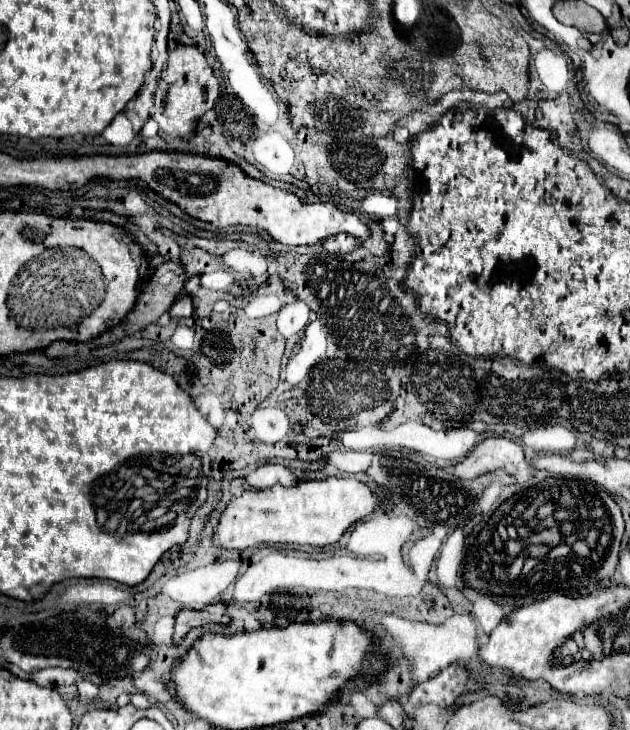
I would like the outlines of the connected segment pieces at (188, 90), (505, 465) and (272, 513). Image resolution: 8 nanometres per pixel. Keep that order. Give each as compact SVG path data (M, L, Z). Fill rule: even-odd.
M177 44L169 52L169 60L161 72L155 96L153 96L153 118L159 124L159 130L171 136L189 138L195 130L197 120L213 108L219 96L219 82L213 76L211 66L205 60L205 54L197 46Z
M487 438L479 442L463 462L449 466L447 470L457 478L477 478L499 466L503 472L515 476L519 466L525 462L523 448L507 438Z
M327 476L323 480L299 480L295 486L271 486L271 488L247 488L225 506L217 528L211 536L211 544L219 550L247 550L259 544L309 544L329 546L339 542L343 532L353 524L371 514L377 506L377 496L369 486L357 478Z

